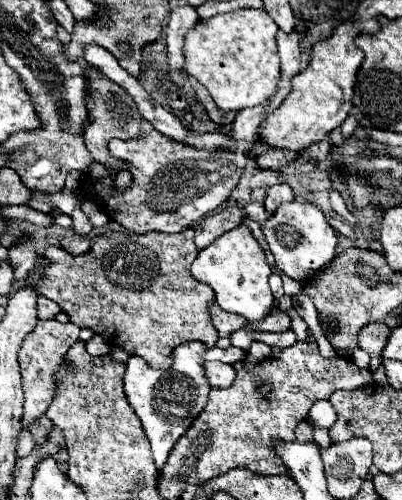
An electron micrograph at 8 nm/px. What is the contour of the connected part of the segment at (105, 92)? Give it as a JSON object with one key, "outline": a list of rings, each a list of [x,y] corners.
{"outline":[[[86,65],[84,79],[86,79],[86,87],[92,87],[92,95],[84,95],[86,111],[88,115],[92,115],[92,123],[84,131],[84,145],[94,161],[104,163],[110,169],[124,169],[124,165],[128,165],[126,161],[120,161],[114,155],[108,155],[108,141],[114,137],[124,139],[124,141],[138,139],[140,127],[142,127],[142,115],[140,111],[136,111],[136,103],[132,103],[132,97],[120,85],[112,83],[110,79],[104,79],[100,71],[92,71],[92,67]]]}

